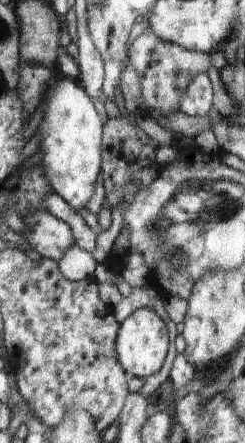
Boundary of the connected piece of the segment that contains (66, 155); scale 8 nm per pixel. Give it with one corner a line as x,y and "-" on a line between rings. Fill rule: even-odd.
70,77
51,81
43,101
45,110
38,126
41,128
41,142
37,151
43,153
39,165
50,189
78,213
79,209
86,208
101,171
104,123
87,92

